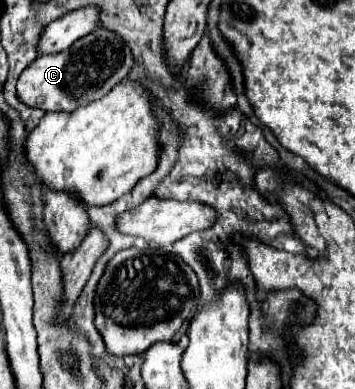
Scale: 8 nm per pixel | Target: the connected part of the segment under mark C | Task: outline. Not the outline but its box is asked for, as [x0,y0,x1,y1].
[18,28,134,112]

